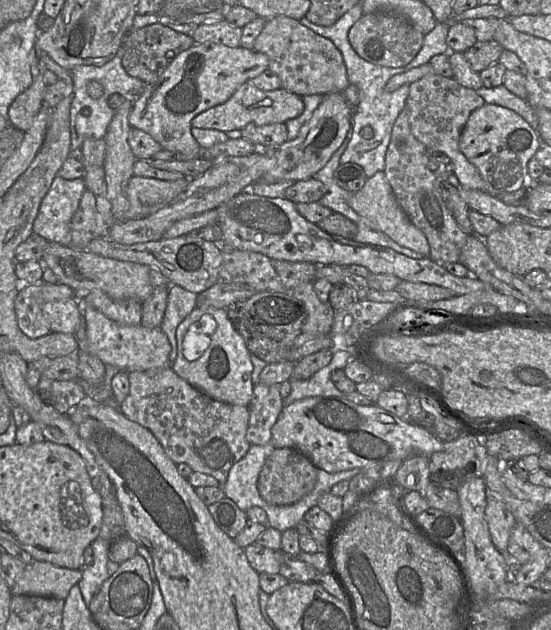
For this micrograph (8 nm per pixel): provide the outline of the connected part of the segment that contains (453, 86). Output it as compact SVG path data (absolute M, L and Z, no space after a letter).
M436 73L428 74L409 85L406 100L410 129L414 137L428 150L441 151L446 154L455 167L455 174L463 188L486 191L486 184L477 168L460 151L460 135L471 115L483 106L485 100L474 89L460 85L454 78L446 78Z

